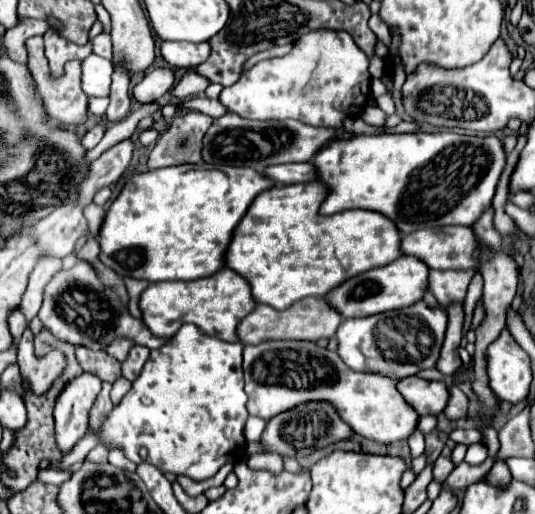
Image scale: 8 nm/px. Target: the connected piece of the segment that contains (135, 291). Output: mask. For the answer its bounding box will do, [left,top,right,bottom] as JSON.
[124,276,149,319]

